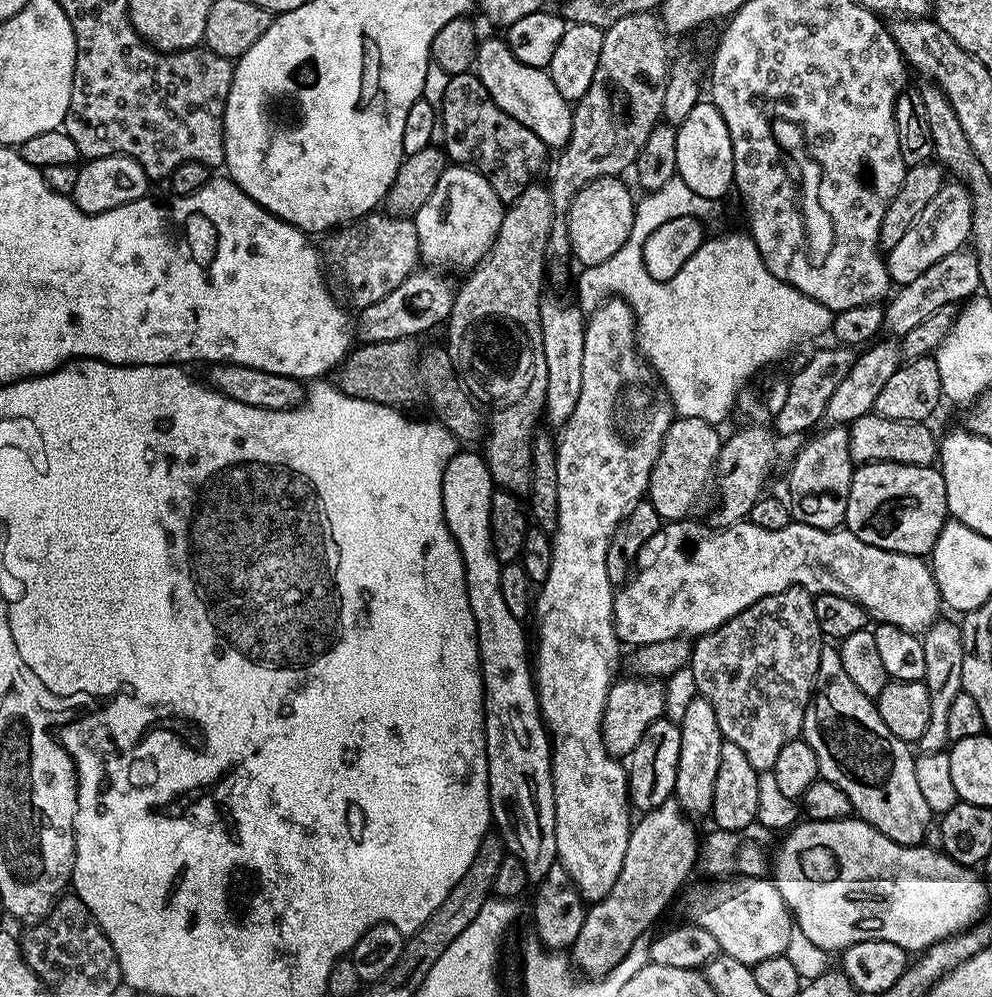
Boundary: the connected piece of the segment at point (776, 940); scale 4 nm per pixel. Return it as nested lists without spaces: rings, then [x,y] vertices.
[[[739,877],[712,882],[709,888],[690,893],[684,908],[691,923],[710,930],[718,938],[718,946],[725,956],[751,966],[762,962],[762,958],[785,955],[794,921],[788,903],[778,894],[771,879]]]

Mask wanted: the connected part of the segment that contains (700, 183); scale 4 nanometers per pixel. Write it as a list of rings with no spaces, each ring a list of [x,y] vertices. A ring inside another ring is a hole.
[[[701,102],[686,114],[686,118],[676,128],[678,138],[678,162],[676,163],[677,177],[687,191],[694,191],[704,198],[723,201],[723,196],[733,191],[734,188],[734,154],[732,153],[732,143],[726,122],[722,114],[711,102]]]

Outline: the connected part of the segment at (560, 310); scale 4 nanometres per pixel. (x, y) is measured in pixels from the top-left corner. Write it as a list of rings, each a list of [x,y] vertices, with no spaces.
[[[564,296],[540,297],[540,329],[542,330],[542,354],[546,354],[546,398],[544,399],[545,421],[549,420],[556,430],[564,427],[564,423],[574,414],[574,406],[578,406],[578,393],[582,390],[582,350],[584,349],[584,326],[586,314],[575,299],[567,300]]]

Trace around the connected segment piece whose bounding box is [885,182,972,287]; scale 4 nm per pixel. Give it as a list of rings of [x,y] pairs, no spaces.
[[[959,182],[945,183],[938,194],[934,194],[926,209],[922,210],[914,226],[906,230],[905,237],[887,251],[887,272],[895,285],[906,286],[938,262],[938,258],[946,258],[946,254],[961,251],[969,243],[971,234],[972,198],[968,195],[967,188]]]

